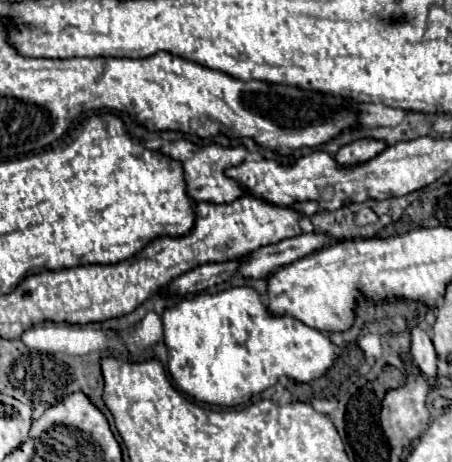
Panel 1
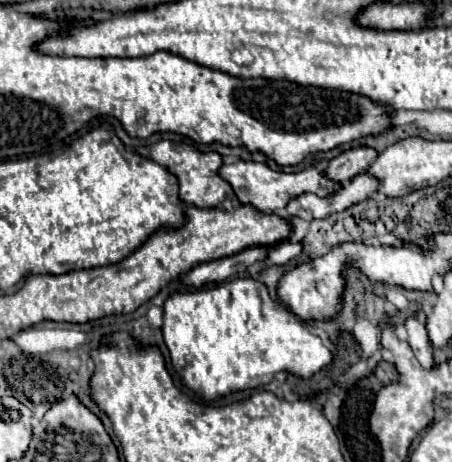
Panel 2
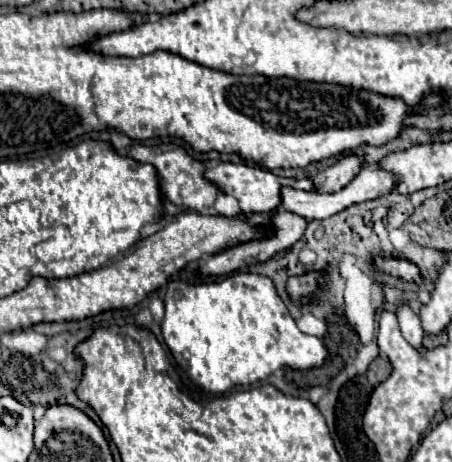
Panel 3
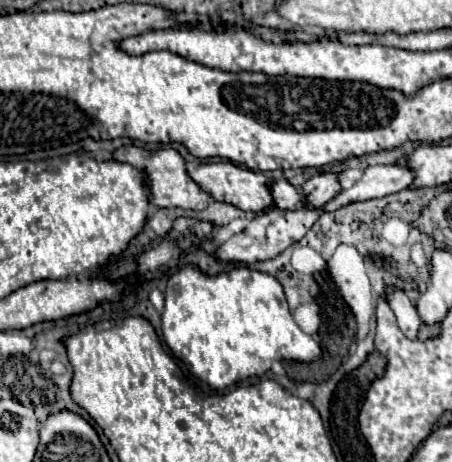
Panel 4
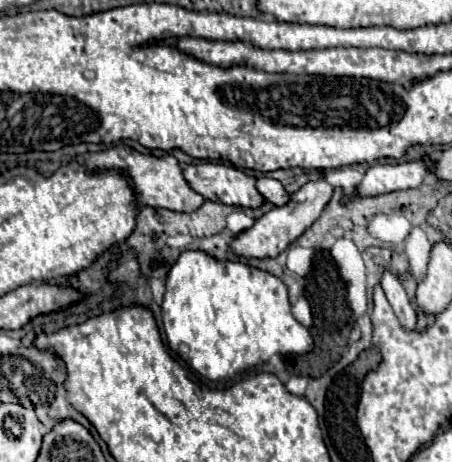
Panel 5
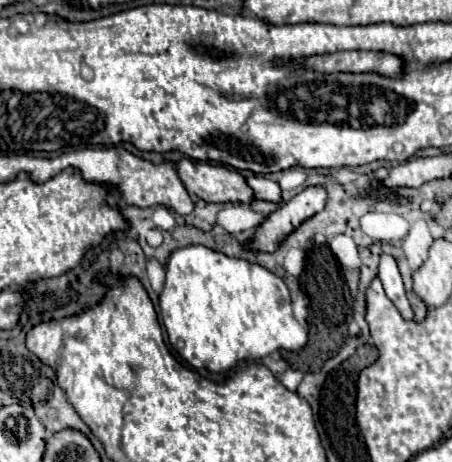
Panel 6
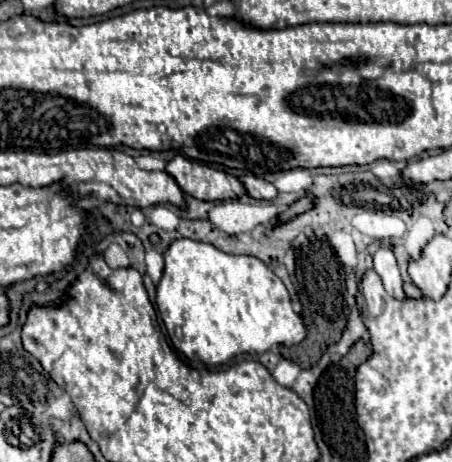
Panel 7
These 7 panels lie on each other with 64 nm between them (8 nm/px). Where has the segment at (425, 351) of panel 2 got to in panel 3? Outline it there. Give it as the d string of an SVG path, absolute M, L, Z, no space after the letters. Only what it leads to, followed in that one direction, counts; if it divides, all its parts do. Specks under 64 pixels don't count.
M408 304L400 306L398 312L398 322L400 322L400 330L404 334L404 338L410 342L412 348L416 350L422 350L422 340L424 340L424 330L422 330L422 324L420 324L420 318L412 312L412 308Z

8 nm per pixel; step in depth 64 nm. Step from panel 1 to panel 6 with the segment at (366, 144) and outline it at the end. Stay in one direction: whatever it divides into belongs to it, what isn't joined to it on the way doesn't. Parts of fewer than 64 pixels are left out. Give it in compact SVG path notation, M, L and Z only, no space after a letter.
M324 186L304 188L290 202L270 212L256 228L254 238L250 242L244 242L244 246L254 252L276 252L284 244L288 234L292 234L304 220L312 218L324 208L326 198L328 194Z

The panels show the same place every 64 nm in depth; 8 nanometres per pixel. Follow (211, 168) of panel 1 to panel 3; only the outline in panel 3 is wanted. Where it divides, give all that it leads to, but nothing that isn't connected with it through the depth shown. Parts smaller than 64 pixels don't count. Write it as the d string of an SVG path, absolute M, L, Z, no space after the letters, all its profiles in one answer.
M172 142L158 144L158 146L142 146L142 144L138 144L128 152L128 156L132 156L138 162L148 162L148 164L156 166L156 170L158 170L158 174L162 178L162 196L164 196L164 202L168 202L168 204L186 206L190 210L196 210L196 212L204 214L220 194L218 186L204 178L204 172L206 172L204 162L194 160L182 146L176 146Z

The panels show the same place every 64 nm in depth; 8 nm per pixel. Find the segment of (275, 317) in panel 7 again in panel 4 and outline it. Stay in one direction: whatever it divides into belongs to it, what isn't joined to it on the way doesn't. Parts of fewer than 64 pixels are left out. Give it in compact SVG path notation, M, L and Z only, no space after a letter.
M184 266L168 280L166 306L162 314L162 334L174 356L202 382L214 390L228 388L236 382L264 376L274 362L294 360L294 362L314 362L322 358L320 344L302 332L294 322L282 286L276 278L264 272L248 270L246 266L236 266L226 276L204 276L198 268Z

